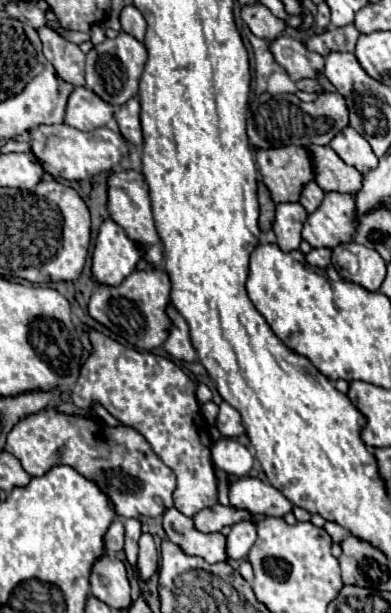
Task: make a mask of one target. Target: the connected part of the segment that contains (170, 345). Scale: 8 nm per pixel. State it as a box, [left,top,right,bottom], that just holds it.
[164,305,196,361]

